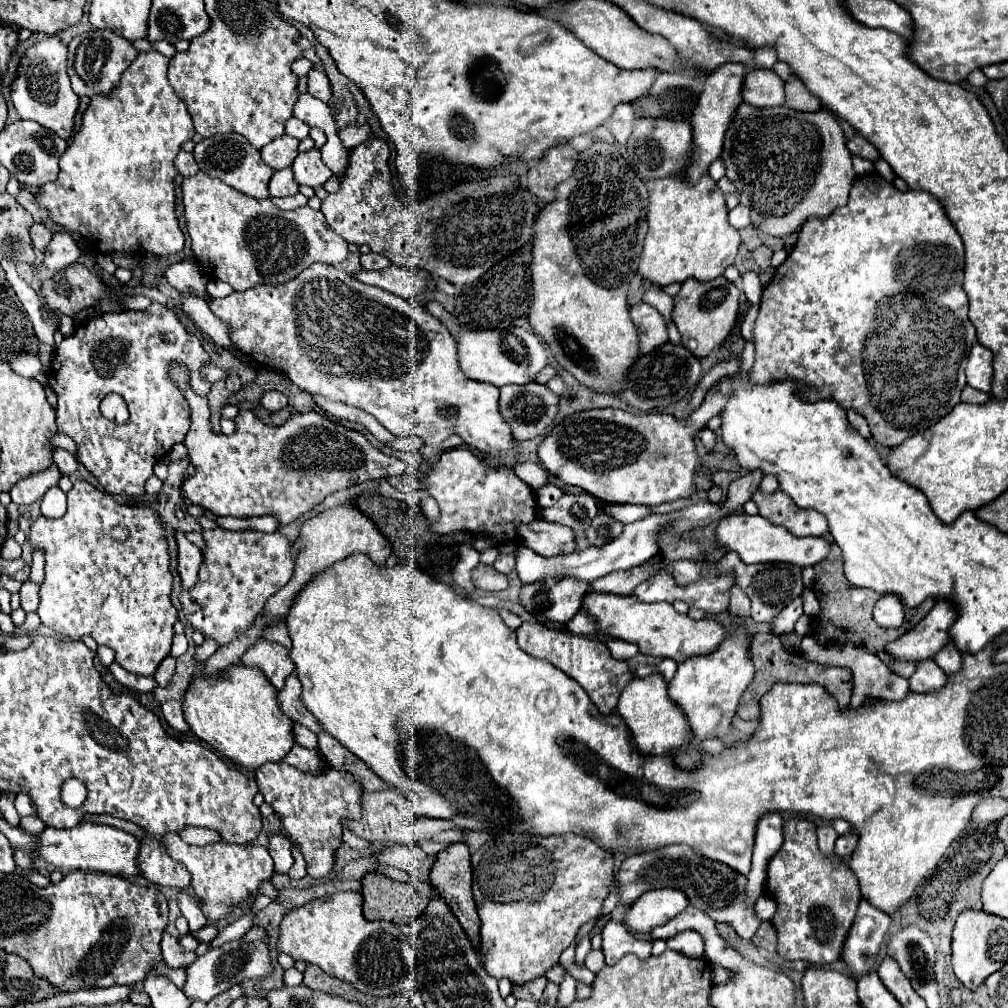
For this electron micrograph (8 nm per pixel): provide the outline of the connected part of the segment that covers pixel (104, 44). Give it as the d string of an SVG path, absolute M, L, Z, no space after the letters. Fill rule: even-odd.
M108 29L88 31L72 39L68 45L68 75L72 81L72 89L78 97L94 97L94 95L110 95L118 85L122 73L136 59L138 51L134 45Z

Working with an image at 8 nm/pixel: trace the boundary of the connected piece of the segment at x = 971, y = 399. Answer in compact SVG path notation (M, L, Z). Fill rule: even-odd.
M964 387L962 389L962 401L964 403L986 403L990 399L990 395L988 393L982 393L982 391L978 391L978 389L972 389L972 387Z

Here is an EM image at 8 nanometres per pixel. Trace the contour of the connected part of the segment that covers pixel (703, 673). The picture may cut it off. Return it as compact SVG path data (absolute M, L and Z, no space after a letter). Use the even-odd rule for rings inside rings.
M728 635L716 653L692 657L678 665L674 679L668 683L668 697L684 711L692 731L692 745L680 749L674 755L676 757L674 763L678 769L684 771L696 769L704 755L698 743L710 737L724 737L730 733L738 701L752 679L754 679L754 667L752 661L748 659L748 639L744 635Z

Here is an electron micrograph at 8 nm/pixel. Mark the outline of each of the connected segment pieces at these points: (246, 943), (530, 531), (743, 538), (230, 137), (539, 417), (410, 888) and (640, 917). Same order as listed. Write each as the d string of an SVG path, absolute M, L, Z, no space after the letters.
M252 927L242 939L224 943L222 947L208 949L202 957L198 957L190 967L186 967L186 983L182 993L192 1001L210 1001L212 997L224 993L232 985L238 985L252 977L266 977L270 975L270 957L266 945L266 933L260 927Z
M534 519L532 523L522 523L518 535L526 547L544 557L570 555L576 551L574 535L568 527L556 525L544 519Z
M746 513L724 517L716 529L716 541L728 551L736 551L744 563L780 561L798 567L808 567L824 561L830 551L830 543L824 537L796 537L786 527L774 525L762 515L746 515Z
M224 133L224 135L214 135L208 139L202 139L200 143L196 143L194 147L194 159L200 167L200 171L204 171L206 175L224 181L226 185L234 187L236 191L256 197L256 199L268 199L268 181L274 173L272 167L264 165L260 159L260 151L256 147L252 147L248 143L248 139L244 139L242 135L236 133Z
M540 383L500 389L500 413L510 423L516 441L534 439L554 421L560 397Z
M368 873L362 879L362 895L364 895L364 917L368 921L384 919L396 925L406 925L424 913L426 905L434 897L434 889L430 883L422 883L422 881L416 881L416 885L412 885L412 883L394 881L382 873Z
M672 889L646 891L628 909L624 925L634 933L650 933L654 927L664 925L668 919L684 911L684 905L688 905L688 899L684 899L680 891Z

